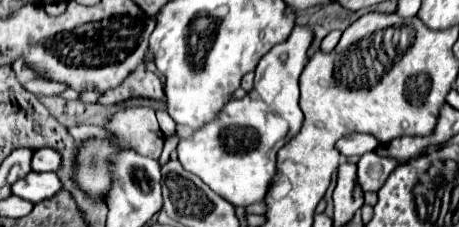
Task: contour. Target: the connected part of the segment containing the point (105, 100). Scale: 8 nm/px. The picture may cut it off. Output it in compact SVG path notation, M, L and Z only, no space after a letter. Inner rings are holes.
M138 67L134 73L130 73L116 89L108 89L100 95L98 103L102 105L112 105L112 103L120 103L126 101L130 97L152 97L152 99L162 99L164 91L162 91L162 83L158 79L156 73L146 71L146 67Z

